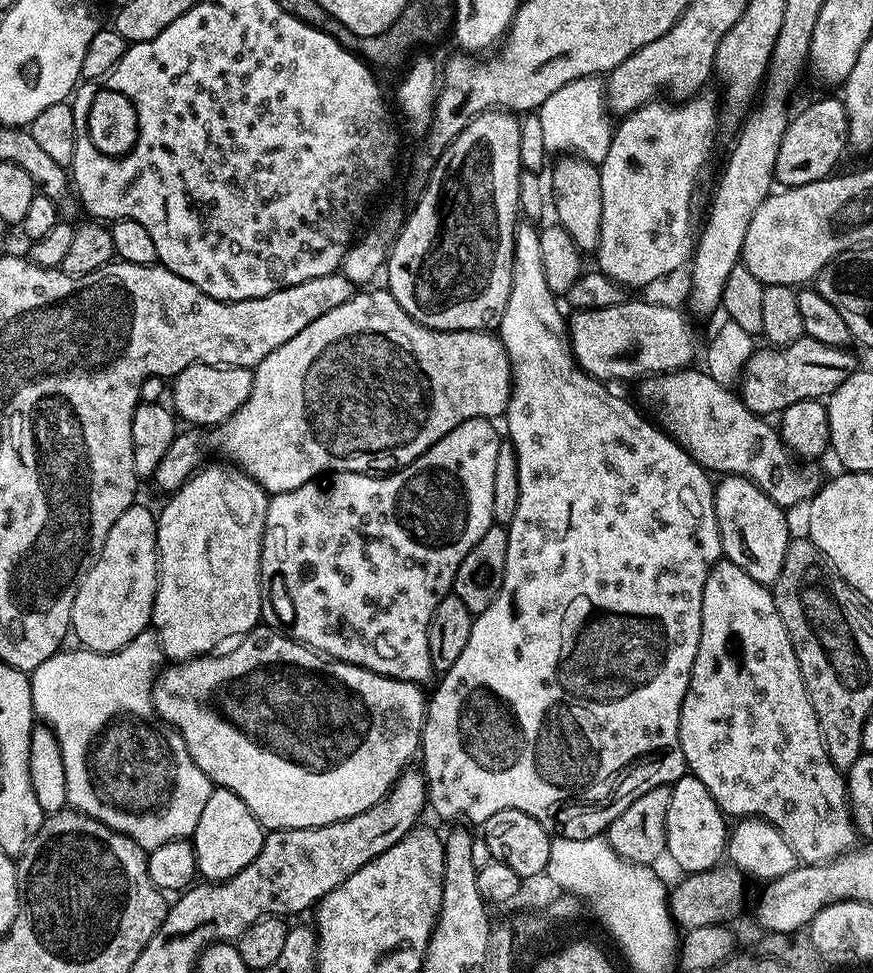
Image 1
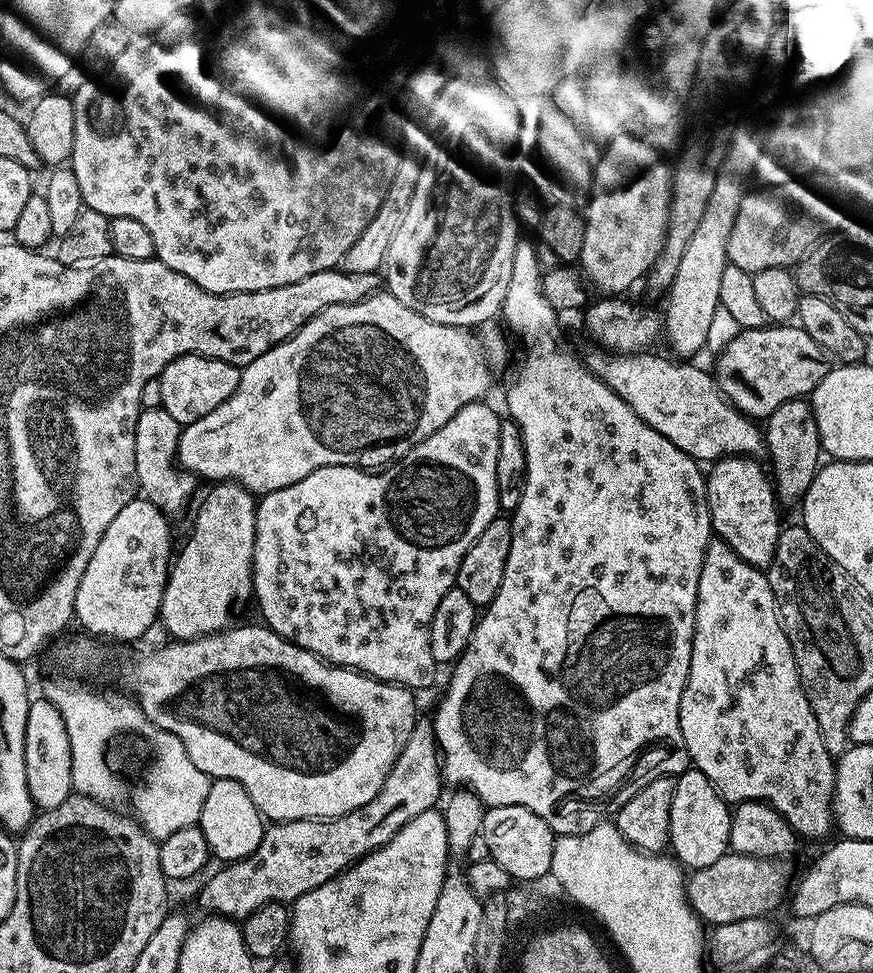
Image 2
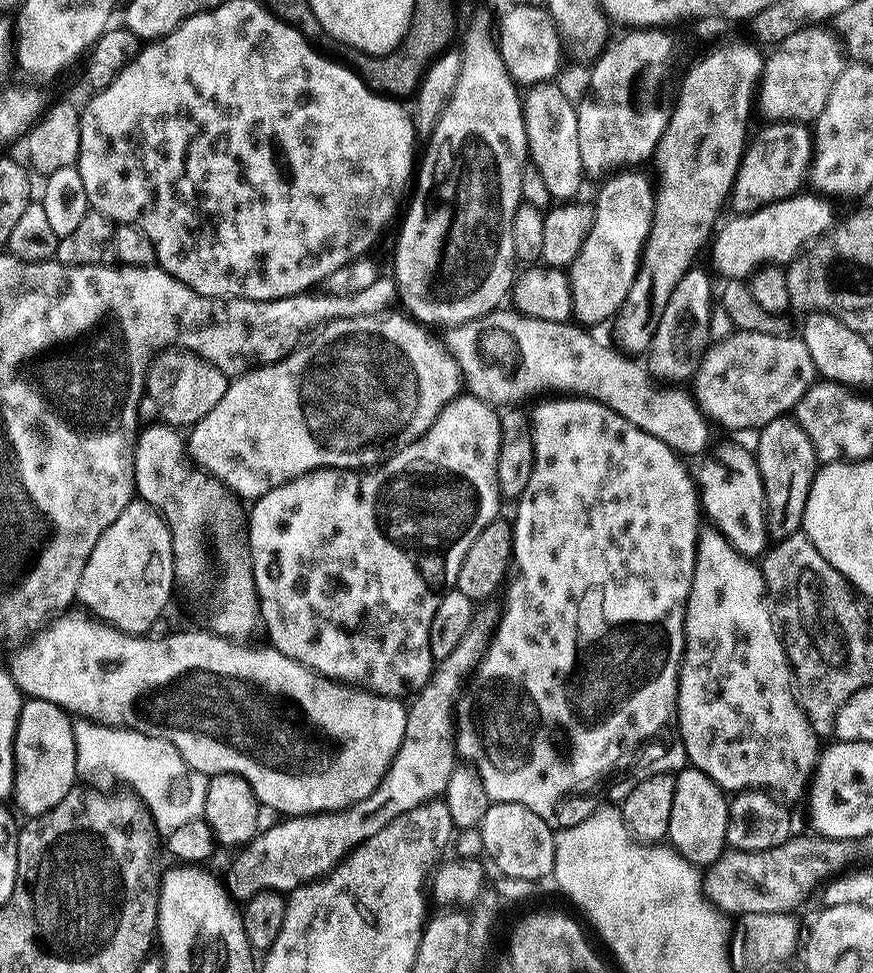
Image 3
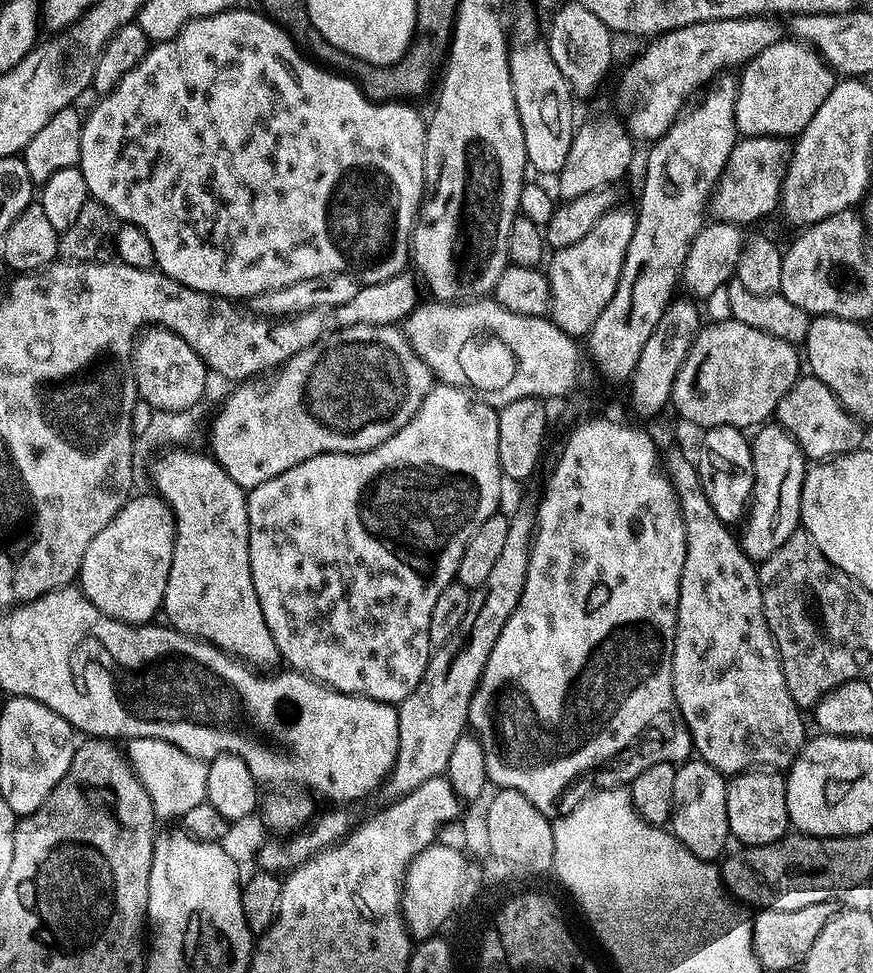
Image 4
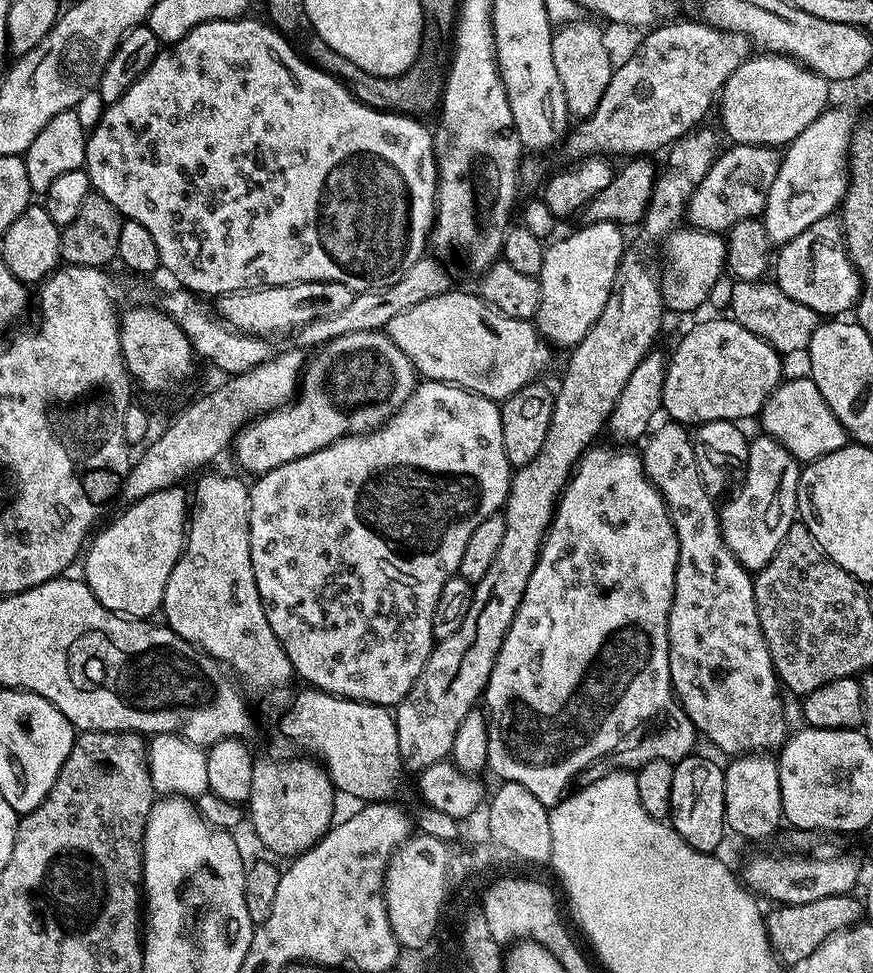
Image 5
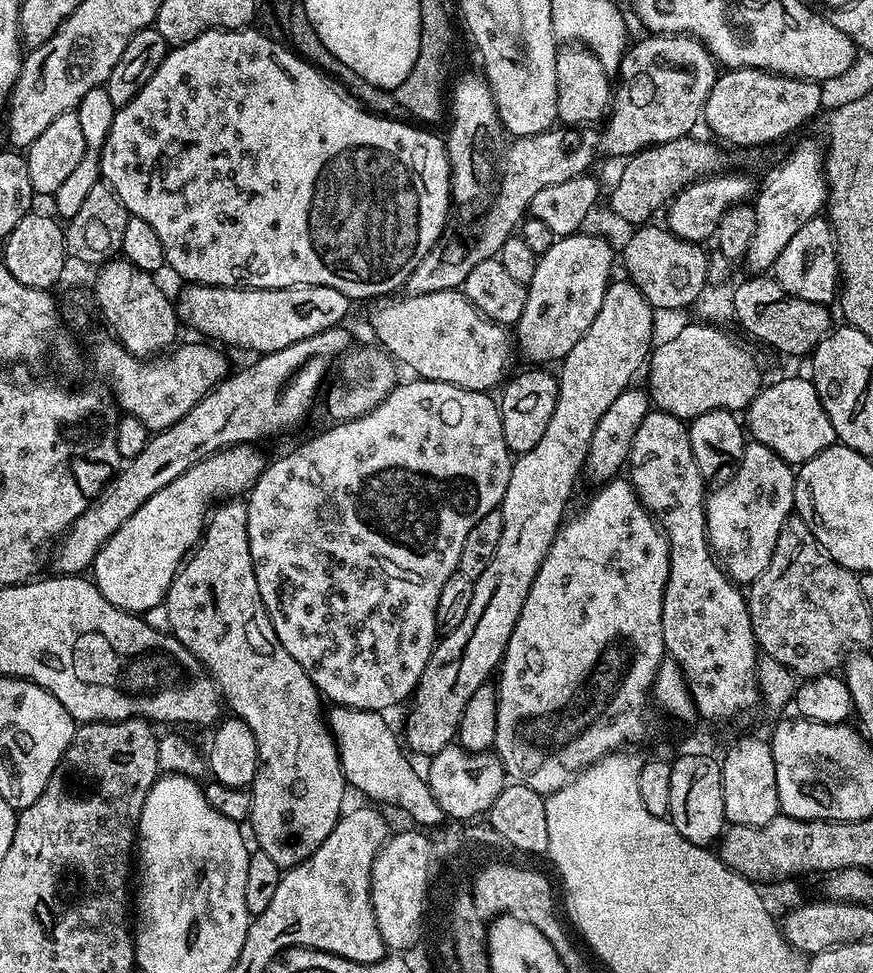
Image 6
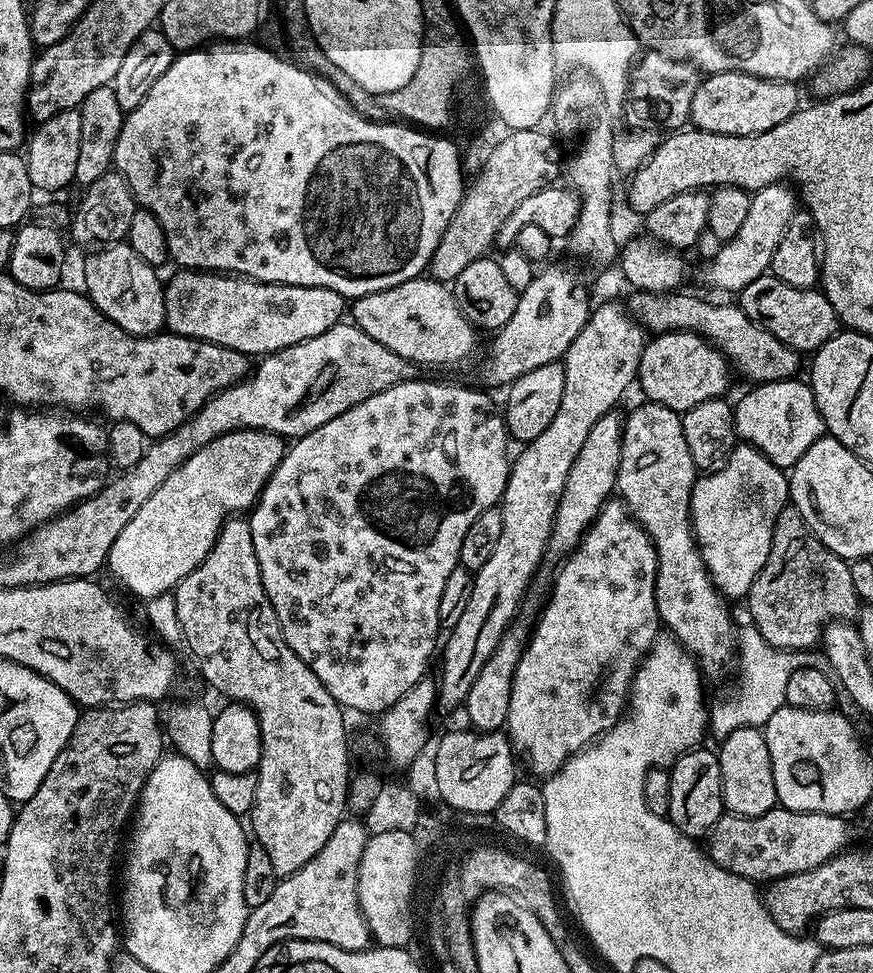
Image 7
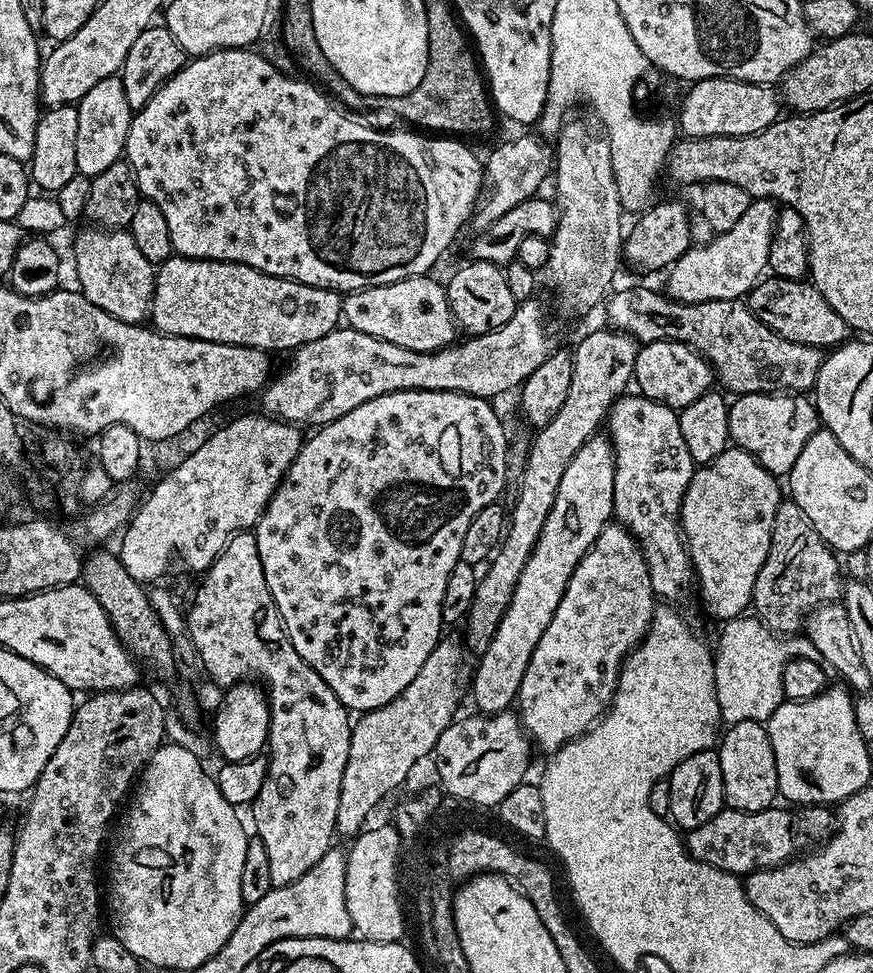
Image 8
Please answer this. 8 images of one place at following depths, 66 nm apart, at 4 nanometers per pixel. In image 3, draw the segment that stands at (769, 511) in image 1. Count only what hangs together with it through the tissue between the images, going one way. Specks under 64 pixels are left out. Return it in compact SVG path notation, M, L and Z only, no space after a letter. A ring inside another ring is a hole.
M724 444L721 448L715 448L699 461L698 495L703 515L707 523L718 529L741 556L763 557L769 547L770 537L768 515L764 510L762 474L756 465L756 457L740 444Z

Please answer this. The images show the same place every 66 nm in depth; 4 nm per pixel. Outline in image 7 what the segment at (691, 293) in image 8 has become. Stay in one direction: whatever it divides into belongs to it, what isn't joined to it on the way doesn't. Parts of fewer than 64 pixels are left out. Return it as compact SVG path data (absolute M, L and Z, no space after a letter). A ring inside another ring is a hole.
M787 183L771 184L755 192L752 196L750 214L746 214L746 222L742 222L742 227L738 230L738 234L734 234L732 240L721 243L718 251L709 259L712 261L709 262L708 269L704 272L705 278L714 287L721 288L724 292L739 294L746 286L750 286L750 282L754 282L754 278L765 275L772 267L774 250L778 250L778 242L782 242L782 234L786 234L786 226L790 226L790 222L797 210L797 193Z

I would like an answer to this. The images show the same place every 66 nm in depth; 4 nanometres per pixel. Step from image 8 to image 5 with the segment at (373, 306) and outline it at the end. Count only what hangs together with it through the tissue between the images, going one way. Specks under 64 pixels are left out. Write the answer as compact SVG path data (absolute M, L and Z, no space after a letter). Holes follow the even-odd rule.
M451 290L426 298L391 318L386 334L392 339L394 346L398 346L398 350L402 350L406 358L410 358L410 362L424 380L454 384L458 388L467 388L469 392L476 392L497 402L509 400L518 390L543 377L540 375L547 370L548 363L552 360L553 349L541 337L532 320L519 320L502 314L500 308L485 304L475 291Z

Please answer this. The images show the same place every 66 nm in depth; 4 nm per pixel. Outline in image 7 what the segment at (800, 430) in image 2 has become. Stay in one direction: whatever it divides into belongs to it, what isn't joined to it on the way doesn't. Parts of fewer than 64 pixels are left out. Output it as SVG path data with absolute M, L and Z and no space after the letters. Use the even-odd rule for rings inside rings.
M743 442L737 443L721 468L697 479L692 488L692 527L710 578L724 597L747 597L754 578L762 570L762 566L766 566L766 558L770 554L774 538L774 522L778 522L778 514L782 514L789 500L785 469L774 466L770 458Z

